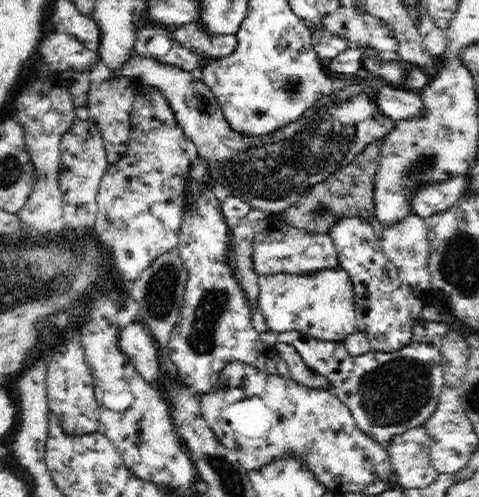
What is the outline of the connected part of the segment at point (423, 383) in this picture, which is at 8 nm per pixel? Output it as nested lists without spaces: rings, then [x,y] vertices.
[[[419,319],[409,346],[398,352],[370,350],[360,356],[352,356],[342,341],[318,340],[295,330],[279,332],[276,336],[277,342],[296,347],[311,370],[330,379],[333,393],[350,409],[358,428],[387,448],[394,436],[423,426],[437,410],[444,386],[440,345],[448,331],[448,325],[442,321]]]

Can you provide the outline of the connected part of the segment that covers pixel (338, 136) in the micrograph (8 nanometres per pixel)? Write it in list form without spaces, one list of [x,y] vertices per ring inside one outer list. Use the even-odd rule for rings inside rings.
[[[132,56],[116,72],[102,63],[92,66],[89,71],[92,83],[112,80],[114,75],[126,76],[137,83],[161,89],[186,138],[197,146],[199,156],[209,167],[212,181],[222,184],[228,196],[241,198],[253,209],[265,214],[286,210],[298,202],[311,186],[350,164],[372,142],[383,141],[386,134],[394,130],[395,120],[374,104],[374,84],[366,86],[366,92],[372,92],[372,98],[364,92],[349,99],[324,95],[296,122],[273,133],[254,136],[238,133],[230,127],[230,123],[226,123],[212,89],[194,72],[164,64],[154,57],[140,56]]]

